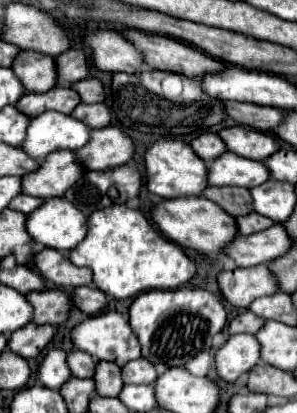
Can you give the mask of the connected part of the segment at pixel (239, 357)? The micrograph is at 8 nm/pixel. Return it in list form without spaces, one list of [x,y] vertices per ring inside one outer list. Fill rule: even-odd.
[[[232,335],[214,357],[216,373],[222,381],[236,381],[260,361],[260,345],[254,335]]]

